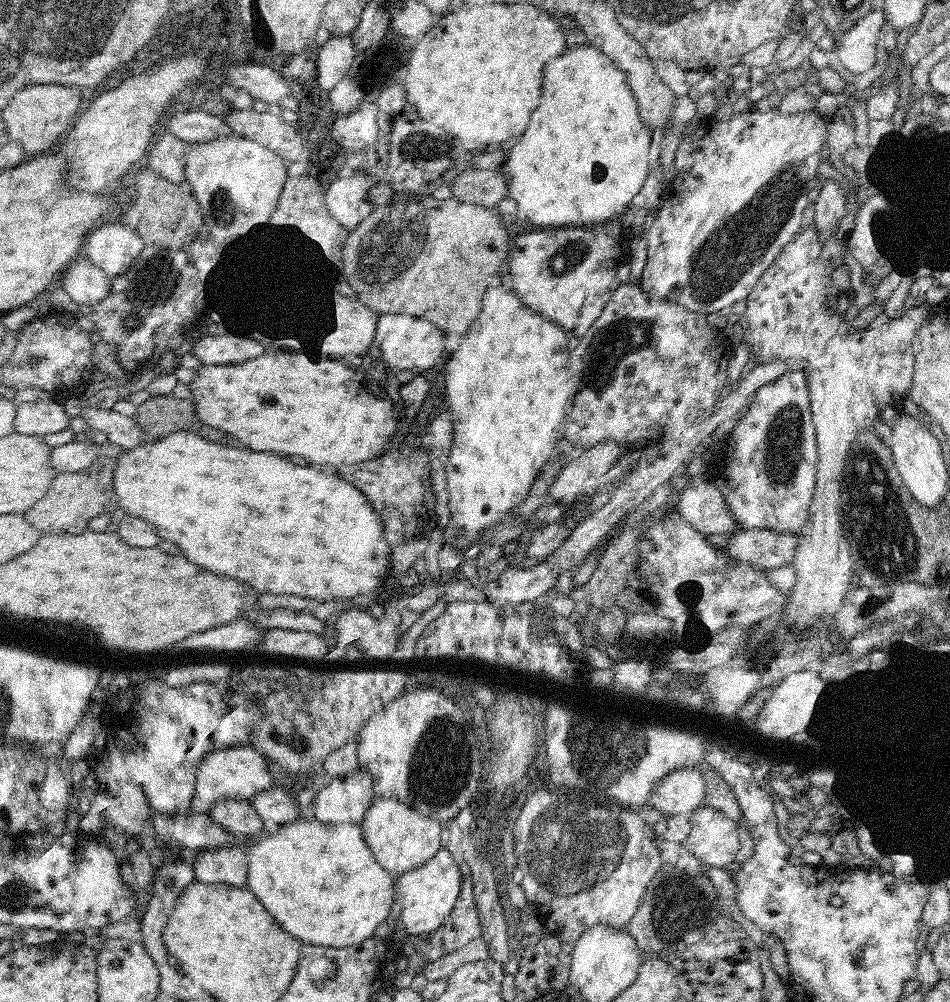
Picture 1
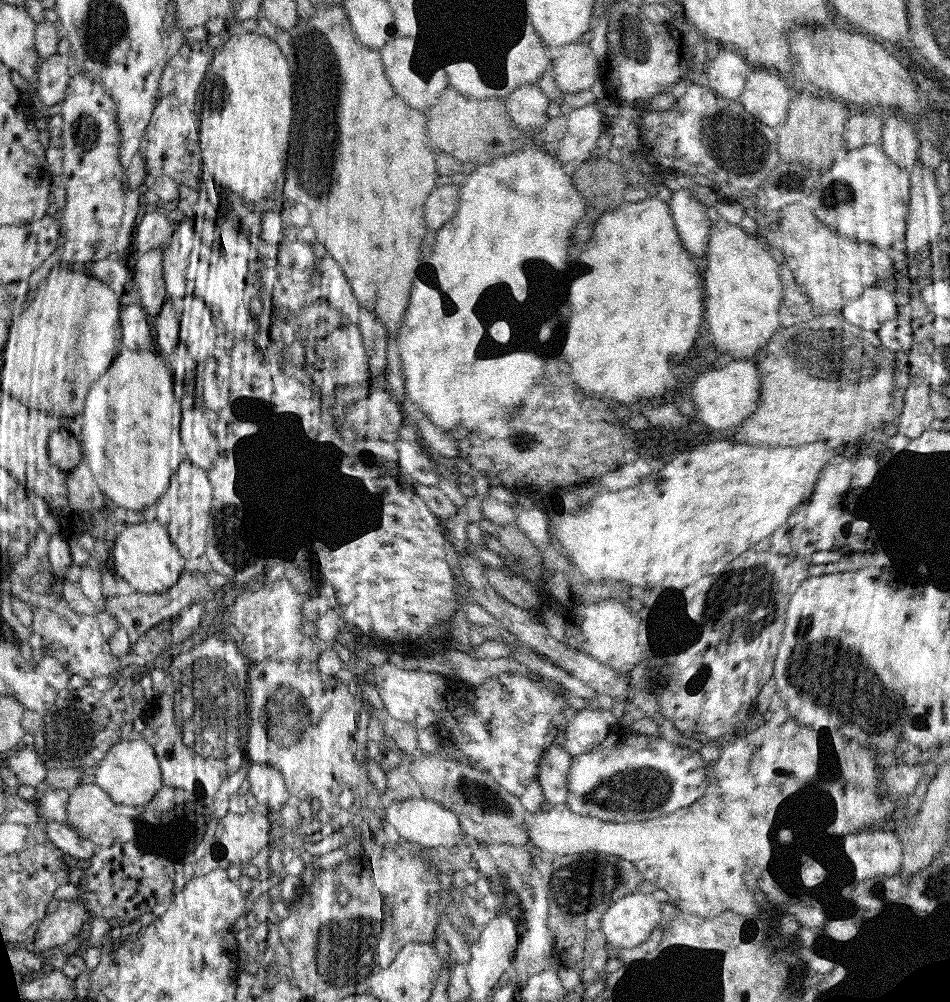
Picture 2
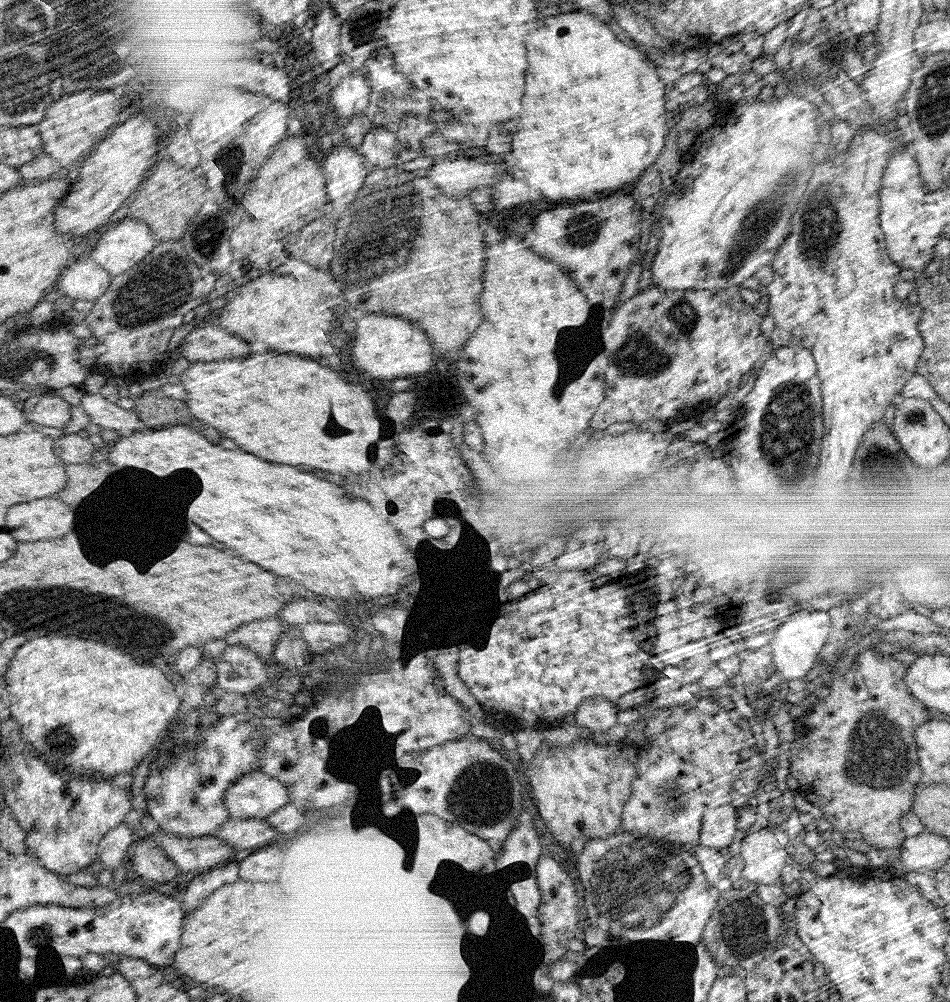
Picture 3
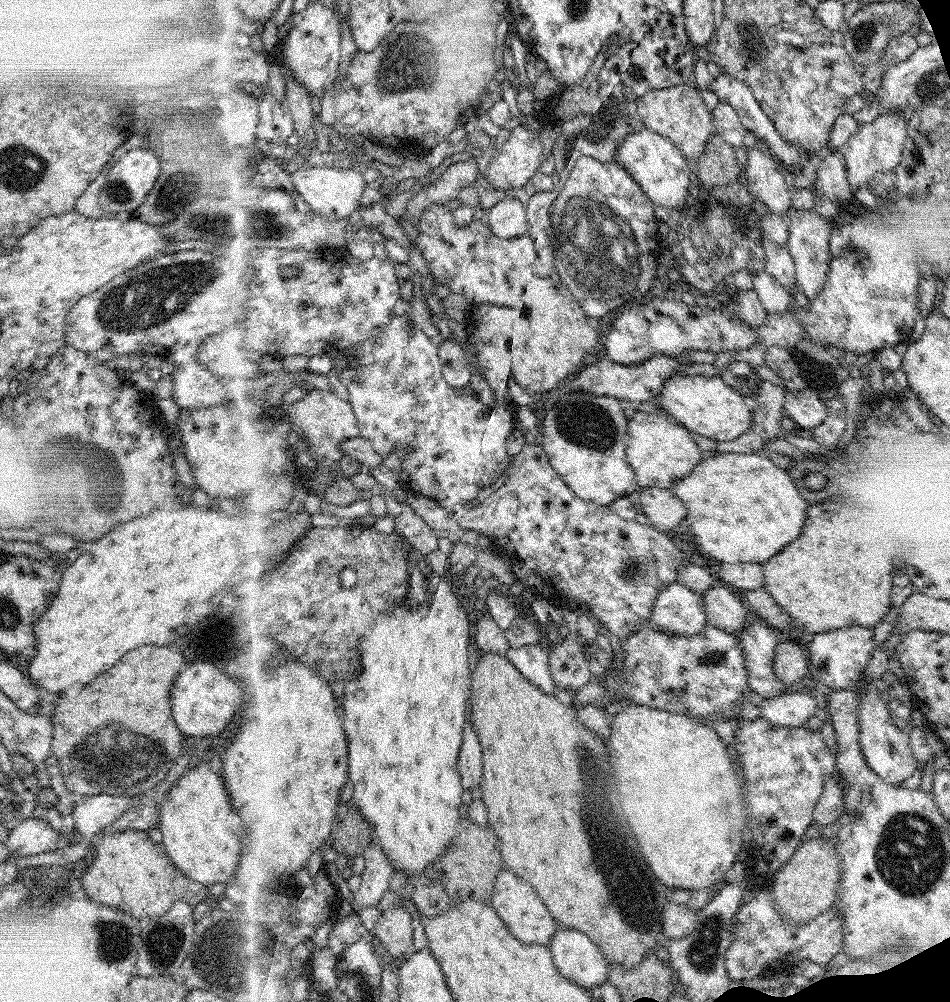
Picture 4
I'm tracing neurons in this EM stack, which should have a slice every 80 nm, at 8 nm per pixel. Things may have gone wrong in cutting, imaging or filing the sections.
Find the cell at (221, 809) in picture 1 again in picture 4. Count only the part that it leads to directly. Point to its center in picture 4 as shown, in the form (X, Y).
(726, 612)

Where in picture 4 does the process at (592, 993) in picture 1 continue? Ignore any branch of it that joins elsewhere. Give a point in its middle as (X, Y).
(661, 168)

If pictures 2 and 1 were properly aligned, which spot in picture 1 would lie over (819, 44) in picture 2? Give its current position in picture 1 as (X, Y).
(63, 174)

